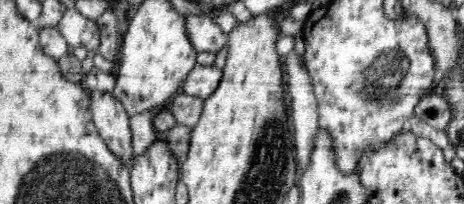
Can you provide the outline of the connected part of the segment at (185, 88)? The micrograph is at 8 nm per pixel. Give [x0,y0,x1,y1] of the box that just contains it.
[180,63,222,99]

